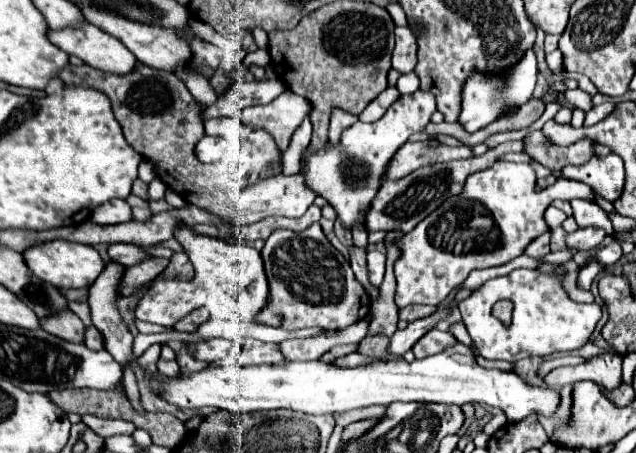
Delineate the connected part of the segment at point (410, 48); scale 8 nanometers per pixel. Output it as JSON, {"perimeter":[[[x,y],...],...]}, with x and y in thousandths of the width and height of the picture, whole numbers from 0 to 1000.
{"perimeter":[[[624,60],[621,64],[621,108],[618,108],[618,148],[631,161],[653,157],[656,139],[656,86],[649,82],[643,60]]]}

